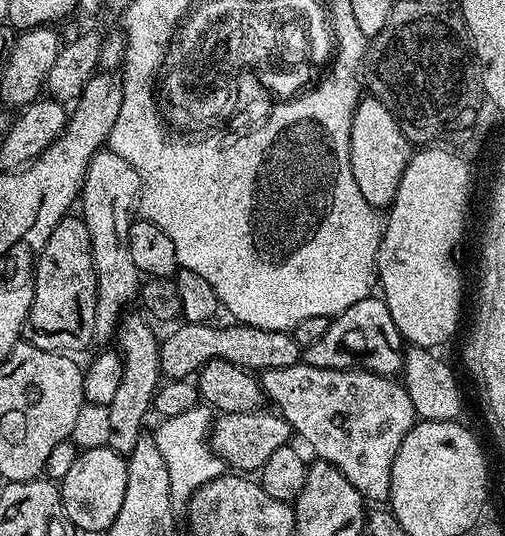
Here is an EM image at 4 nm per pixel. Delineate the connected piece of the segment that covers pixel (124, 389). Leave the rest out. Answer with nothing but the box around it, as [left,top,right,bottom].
[104,312,162,455]

